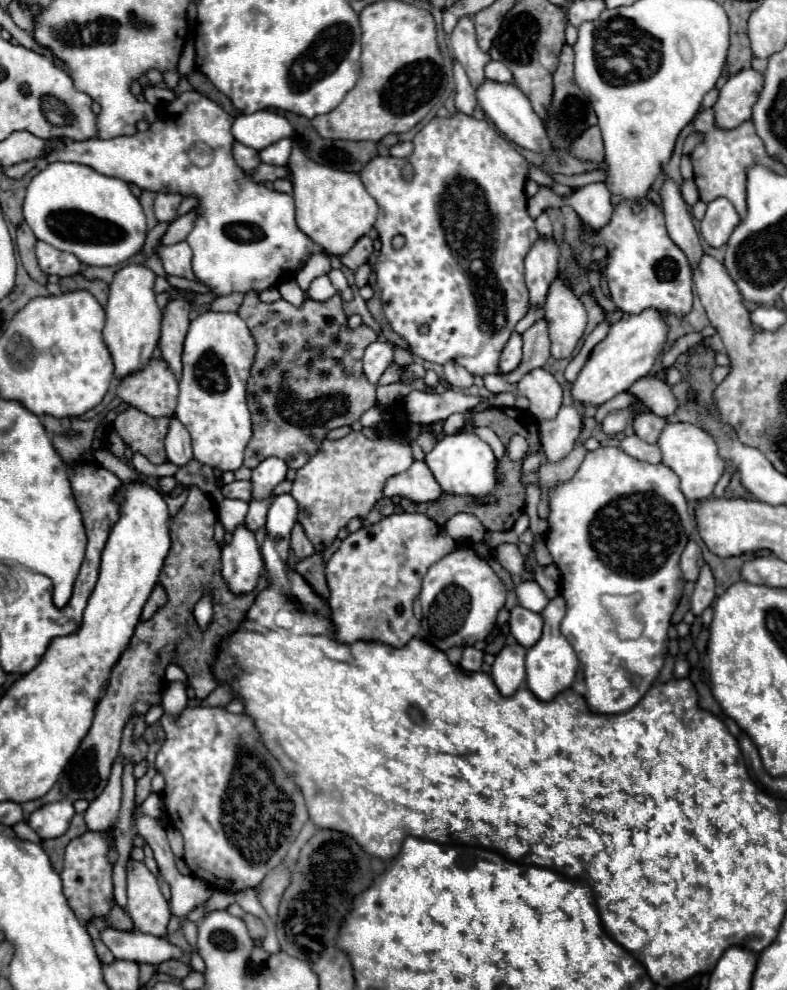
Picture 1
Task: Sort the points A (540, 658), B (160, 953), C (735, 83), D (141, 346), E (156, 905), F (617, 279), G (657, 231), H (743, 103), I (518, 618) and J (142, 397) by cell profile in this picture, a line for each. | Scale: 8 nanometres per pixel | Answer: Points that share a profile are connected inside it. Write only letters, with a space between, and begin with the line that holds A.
A
B
C H
D
E
F G
I
J

